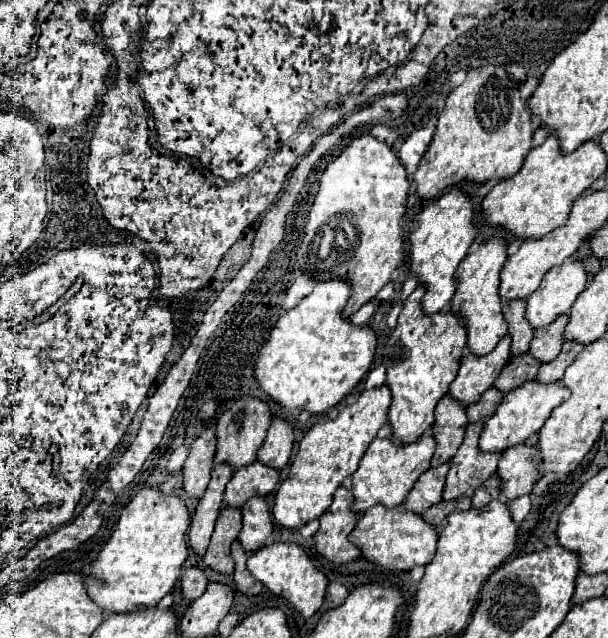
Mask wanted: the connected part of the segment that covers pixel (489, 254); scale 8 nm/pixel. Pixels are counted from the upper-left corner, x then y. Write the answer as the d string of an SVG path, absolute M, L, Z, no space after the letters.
M492 237L490 241L482 243L476 253L470 253L464 263L460 263L458 271L458 287L452 299L452 311L462 315L468 327L468 347L476 355L490 353L498 341L508 333L508 323L502 315L502 301L500 301L500 273L508 259L508 243L504 237Z

